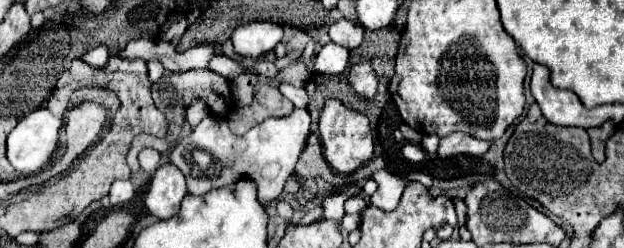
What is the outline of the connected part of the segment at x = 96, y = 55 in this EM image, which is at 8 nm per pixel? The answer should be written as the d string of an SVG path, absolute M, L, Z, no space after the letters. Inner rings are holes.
M97 46L95 50L89 50L89 54L83 56L83 60L87 64L91 64L93 68L103 68L107 64L107 60L109 60L109 52L107 52L105 46Z

